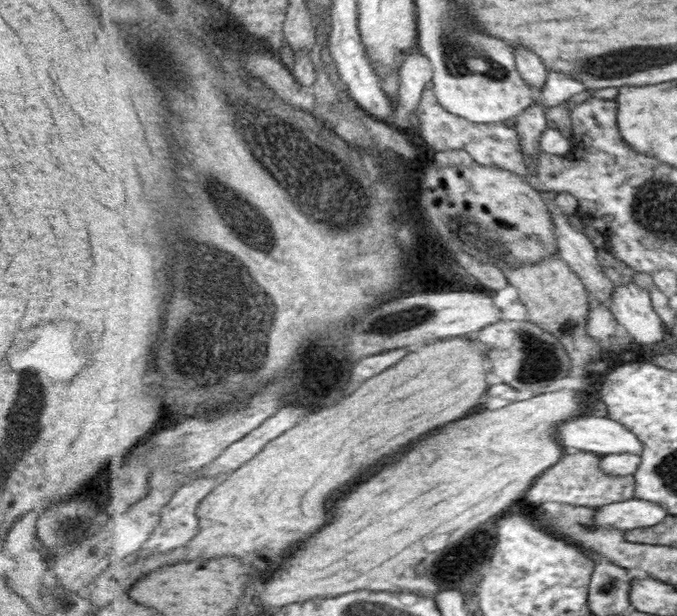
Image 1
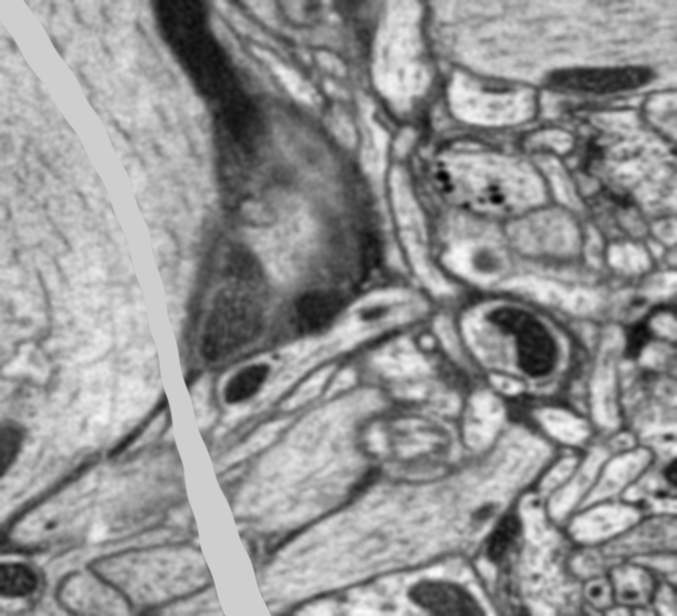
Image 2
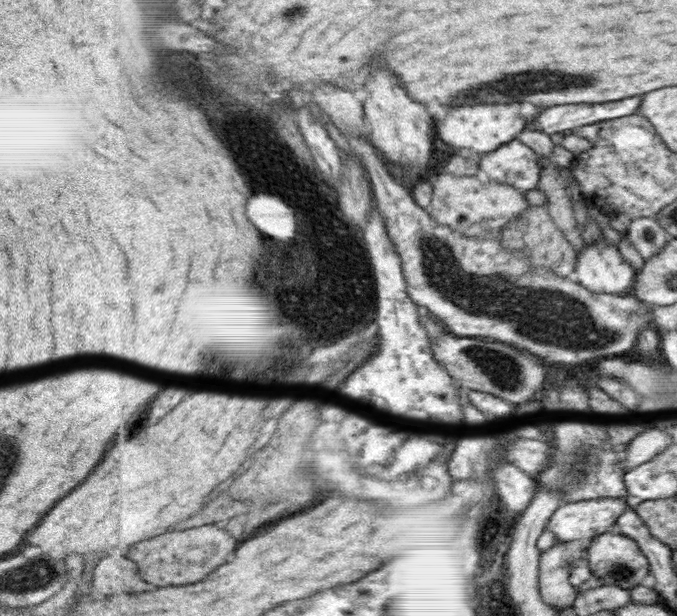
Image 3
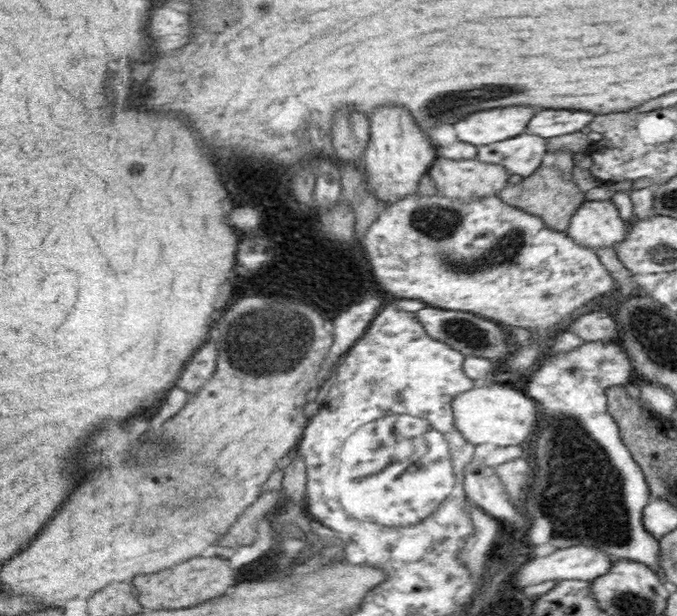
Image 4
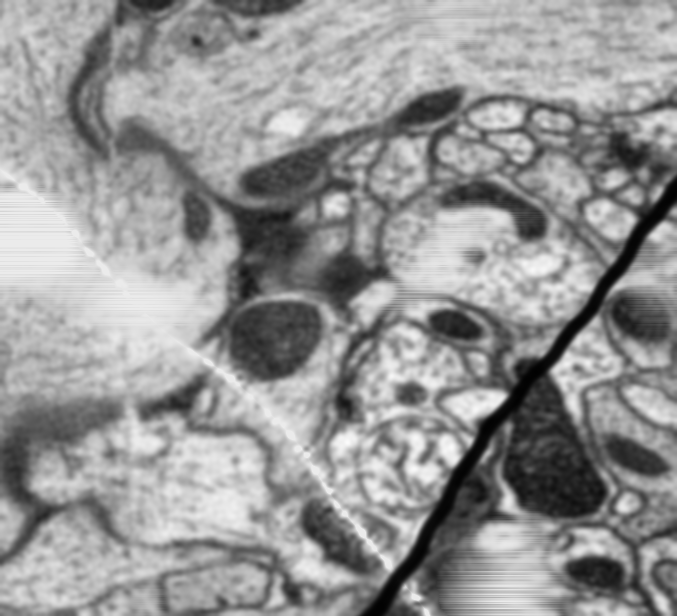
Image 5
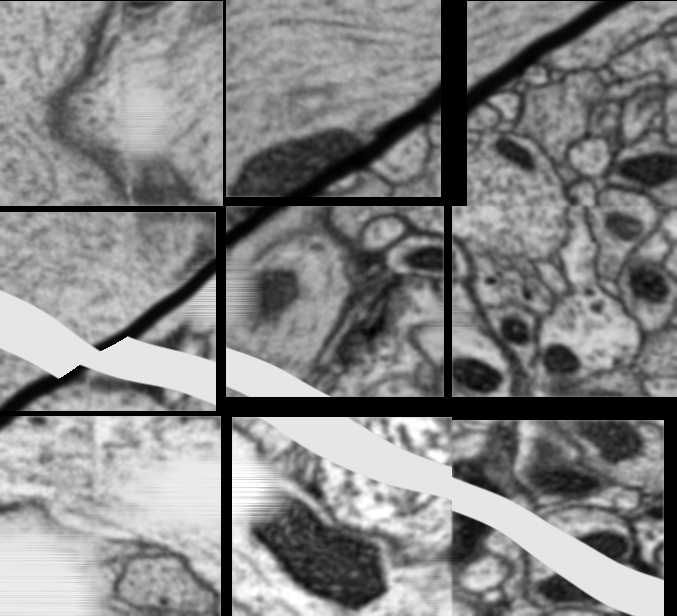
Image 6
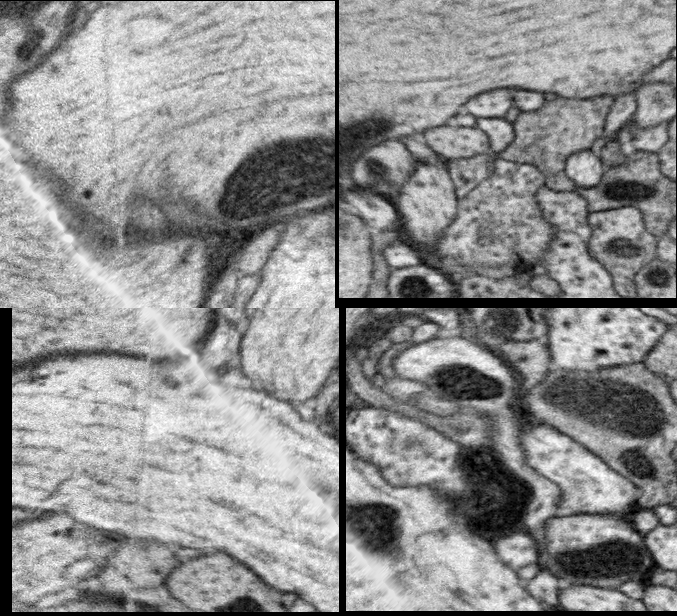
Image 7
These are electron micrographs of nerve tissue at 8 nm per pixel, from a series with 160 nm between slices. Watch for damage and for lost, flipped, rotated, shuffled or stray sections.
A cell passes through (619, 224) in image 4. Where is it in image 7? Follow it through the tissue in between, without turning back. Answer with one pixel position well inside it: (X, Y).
(586, 169)

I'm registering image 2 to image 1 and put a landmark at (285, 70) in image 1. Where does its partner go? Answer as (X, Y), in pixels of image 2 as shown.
(305, 53)

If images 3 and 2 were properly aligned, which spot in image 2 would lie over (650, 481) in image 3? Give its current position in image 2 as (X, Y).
(652, 496)

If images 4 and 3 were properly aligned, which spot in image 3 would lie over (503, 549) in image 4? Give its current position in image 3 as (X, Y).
(498, 510)

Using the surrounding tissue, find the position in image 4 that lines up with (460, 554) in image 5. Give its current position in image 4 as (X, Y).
(492, 593)

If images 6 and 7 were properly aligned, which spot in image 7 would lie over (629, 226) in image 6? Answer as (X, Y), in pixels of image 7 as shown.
(636, 250)

